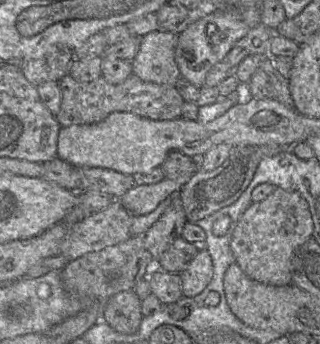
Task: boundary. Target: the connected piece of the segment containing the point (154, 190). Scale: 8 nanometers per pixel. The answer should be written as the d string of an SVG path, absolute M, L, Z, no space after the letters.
M192 174L175 179L164 178L155 184L135 184L118 200L133 216L152 212L162 201L177 193Z

